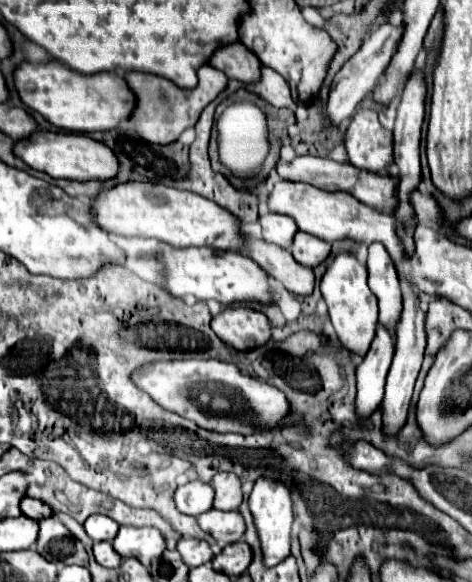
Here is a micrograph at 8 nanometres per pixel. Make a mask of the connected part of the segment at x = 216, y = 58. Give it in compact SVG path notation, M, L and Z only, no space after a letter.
M229 43L217 47L217 51L209 57L209 65L223 71L227 77L239 79L243 83L251 83L259 79L259 59L251 55L251 51L243 43Z

